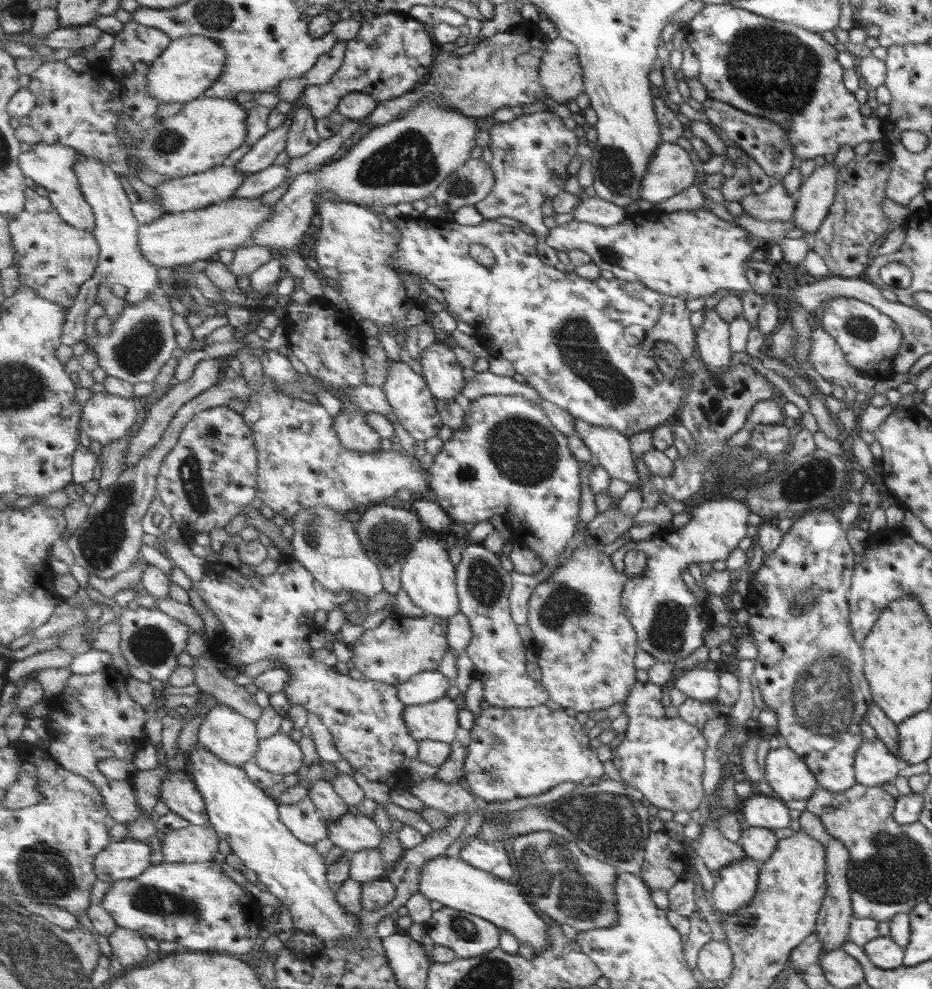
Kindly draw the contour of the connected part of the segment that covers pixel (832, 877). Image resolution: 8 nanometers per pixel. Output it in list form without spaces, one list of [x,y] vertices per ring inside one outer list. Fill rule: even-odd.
[[[830,837],[823,845],[826,853],[826,894],[818,911],[815,931],[823,946],[822,953],[825,953],[841,949],[846,941],[850,941],[850,921],[855,916],[852,910],[850,881],[847,876],[847,867],[850,861],[848,849],[836,837]]]

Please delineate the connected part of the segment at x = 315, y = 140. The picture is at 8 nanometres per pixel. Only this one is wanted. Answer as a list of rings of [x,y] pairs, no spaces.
[[[300,106],[295,113],[292,130],[290,130],[287,151],[291,157],[301,157],[310,154],[323,141],[323,136],[317,130],[316,116],[306,108]]]

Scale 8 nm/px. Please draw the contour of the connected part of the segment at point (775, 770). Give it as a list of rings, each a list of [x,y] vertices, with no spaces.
[[[784,743],[769,750],[765,763],[765,780],[783,802],[808,800],[820,787],[808,765]]]

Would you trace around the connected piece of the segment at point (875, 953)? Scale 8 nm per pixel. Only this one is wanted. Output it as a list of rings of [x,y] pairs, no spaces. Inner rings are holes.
[[[879,936],[863,944],[862,948],[874,966],[890,970],[903,965],[905,949],[890,937]]]

